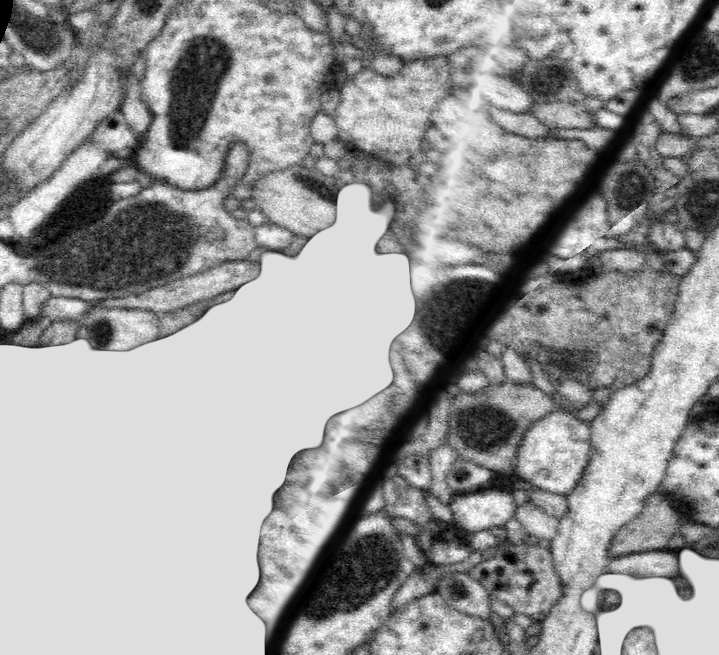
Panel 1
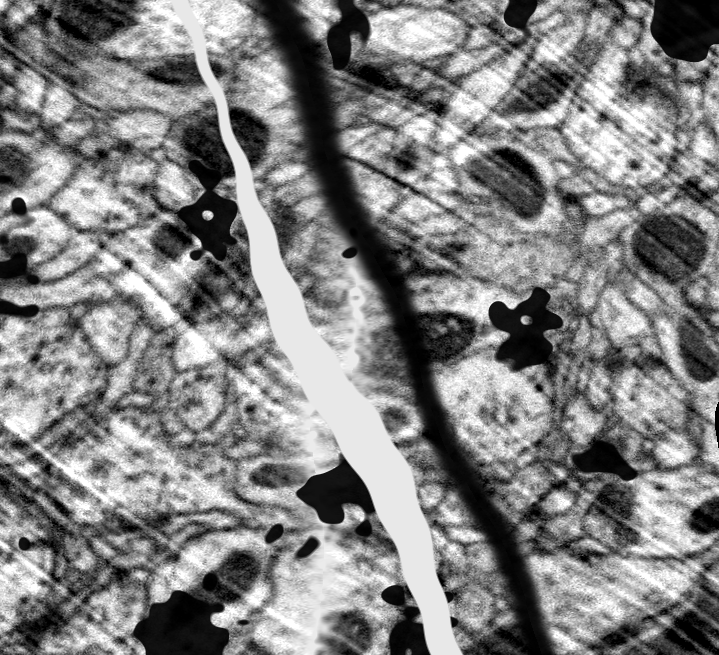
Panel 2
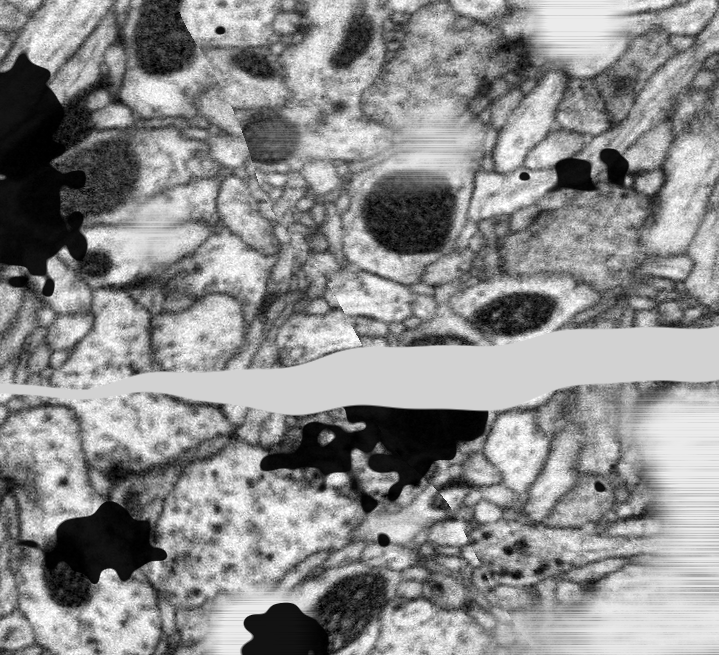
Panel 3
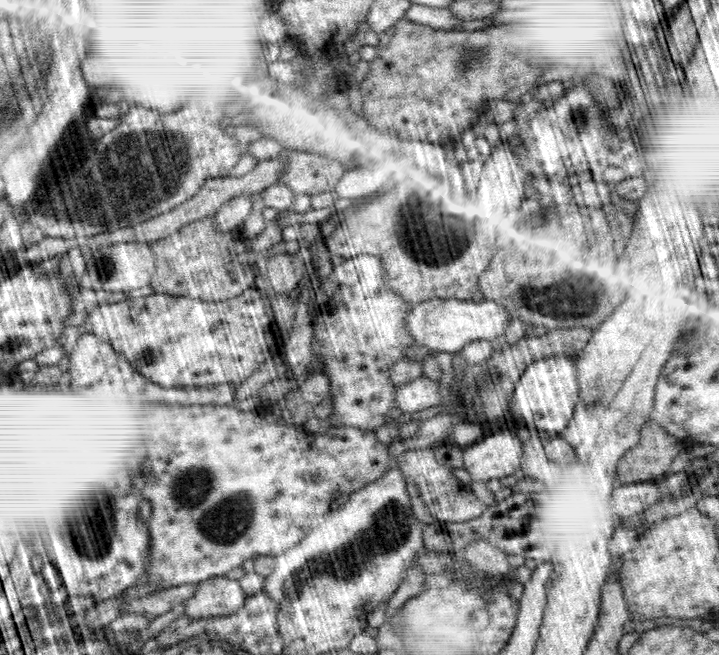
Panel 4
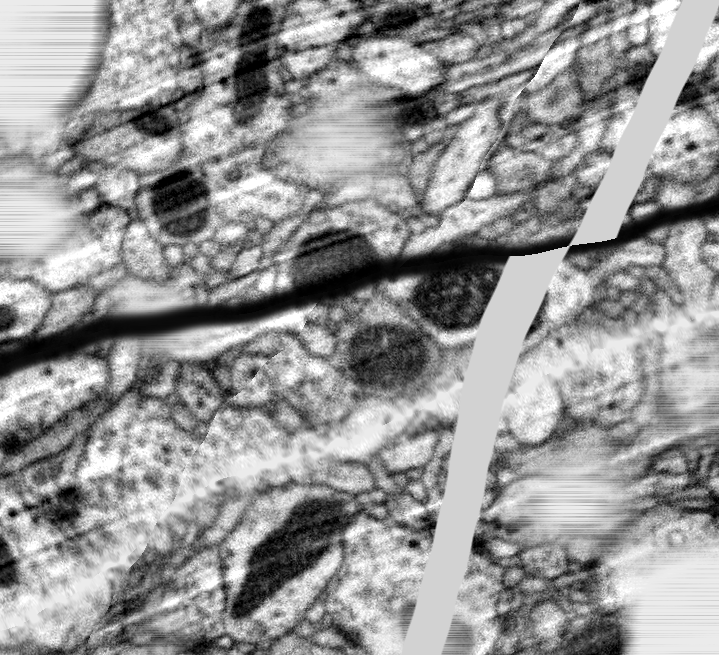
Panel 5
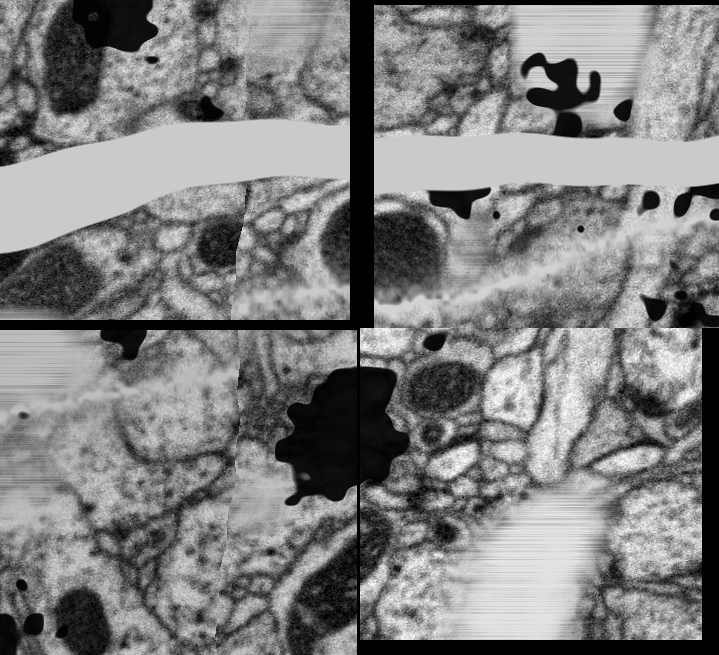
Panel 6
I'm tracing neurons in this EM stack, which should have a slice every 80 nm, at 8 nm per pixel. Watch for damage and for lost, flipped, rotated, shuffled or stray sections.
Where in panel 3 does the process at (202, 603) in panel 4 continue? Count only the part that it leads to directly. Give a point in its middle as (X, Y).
(192, 626)

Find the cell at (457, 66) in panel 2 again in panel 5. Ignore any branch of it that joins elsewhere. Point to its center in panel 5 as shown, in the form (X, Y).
(507, 85)

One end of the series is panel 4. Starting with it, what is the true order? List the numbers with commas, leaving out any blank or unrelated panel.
4, 1, 6, 3, 5, 2

